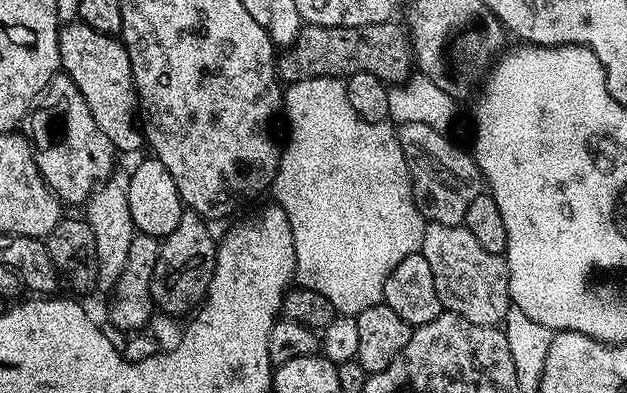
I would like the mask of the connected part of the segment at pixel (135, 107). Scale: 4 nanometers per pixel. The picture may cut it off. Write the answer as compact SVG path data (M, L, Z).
M75 22L61 25L58 33L58 63L61 71L72 82L76 82L76 90L84 94L84 102L88 102L88 110L104 130L104 138L112 142L119 153L134 152L143 147L144 132L134 119L139 119L140 101L138 91L132 78L132 62L128 58L128 50L121 39L105 36L92 26Z

